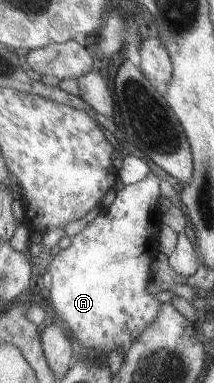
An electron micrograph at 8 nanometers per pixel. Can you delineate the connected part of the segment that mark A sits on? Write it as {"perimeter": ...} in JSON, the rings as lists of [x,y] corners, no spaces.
{"perimeter":[[[151,173],[142,181],[133,184],[125,184],[121,190],[116,191],[116,197],[112,204],[108,207],[104,206],[95,220],[81,233],[72,236],[72,244],[67,249],[61,250],[57,256],[52,257],[48,269],[49,273],[52,275],[49,299],[54,307],[54,311],[58,314],[60,319],[72,329],[72,333],[78,337],[78,341],[80,341],[84,347],[94,347],[94,349],[96,349],[98,353],[102,353],[102,355],[110,355],[112,351],[118,351],[118,349],[120,349],[123,352],[123,359],[125,359],[125,355],[130,351],[134,342],[140,337],[141,332],[152,326],[156,318],[159,318],[159,311],[163,303],[156,299],[152,289],[150,289],[150,287],[152,287],[150,279],[152,279],[152,263],[154,263],[154,259],[160,255],[158,231],[160,231],[160,221],[162,221],[163,215],[162,209],[160,209],[160,179],[158,175]]]}

